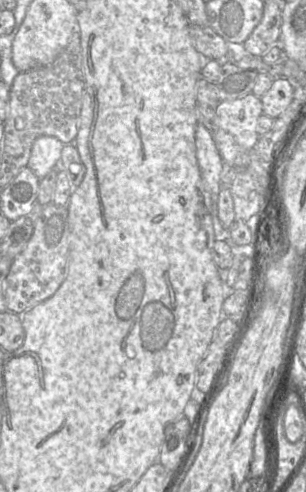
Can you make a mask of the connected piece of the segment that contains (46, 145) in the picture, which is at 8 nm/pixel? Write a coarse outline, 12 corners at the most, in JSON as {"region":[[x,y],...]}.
{"region":[[35,139],[27,166],[42,179],[59,166],[64,144]]}

